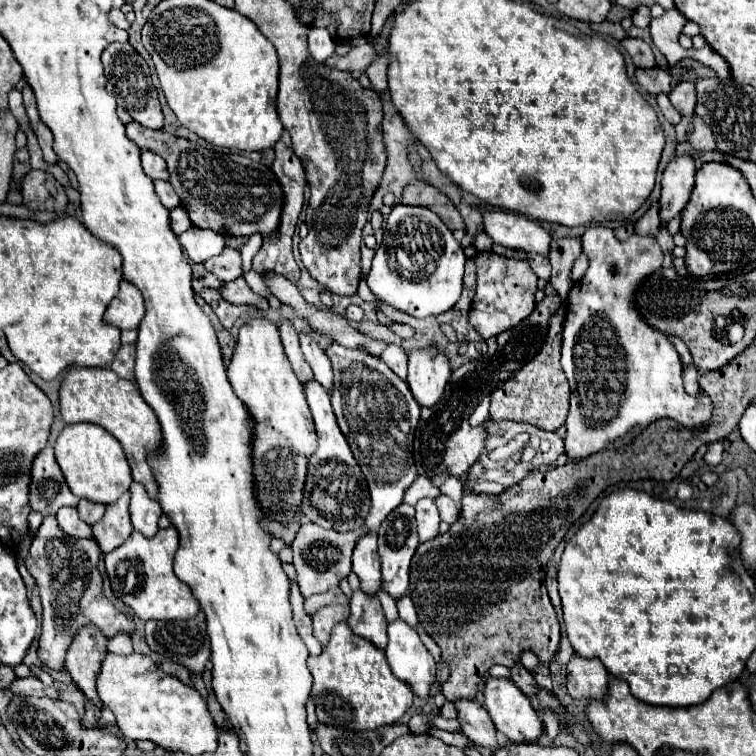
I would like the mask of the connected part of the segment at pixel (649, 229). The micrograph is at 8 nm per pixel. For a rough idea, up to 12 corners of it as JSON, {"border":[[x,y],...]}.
{"border":[[655,201],[647,213],[635,223],[635,233],[657,235],[659,203]]}

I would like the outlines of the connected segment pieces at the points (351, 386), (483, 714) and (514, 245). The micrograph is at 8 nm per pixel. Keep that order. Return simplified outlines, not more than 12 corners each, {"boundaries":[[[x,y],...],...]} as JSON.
{"boundaries":[[[337,343],[331,405],[371,493],[353,549],[381,587],[377,531],[417,479],[411,389]],[[457,699],[461,731],[497,749],[495,725],[479,701]],[[487,211],[483,227],[507,249],[547,255],[551,235],[519,213]]]}

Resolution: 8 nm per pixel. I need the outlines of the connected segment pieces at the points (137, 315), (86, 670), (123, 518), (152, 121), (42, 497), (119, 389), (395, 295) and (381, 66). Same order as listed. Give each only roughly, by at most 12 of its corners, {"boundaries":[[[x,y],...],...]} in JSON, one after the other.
{"boundaries":[[[121,281],[105,321],[121,331],[137,329],[143,315],[141,291]],[[85,625],[67,649],[71,679],[97,707],[95,673],[109,637]],[[129,491],[107,505],[93,537],[107,553],[125,543],[133,525]],[[111,43],[101,63],[107,91],[143,127],[163,113],[149,65],[129,43]],[[47,443],[31,465],[29,507],[55,515],[75,497]],[[67,369],[63,421],[95,423],[123,447],[133,479],[157,499],[147,449],[161,427],[133,381]],[[399,203],[365,281],[413,317],[459,301],[459,241]],[[377,57],[365,71],[377,95],[387,91],[387,57]]]}

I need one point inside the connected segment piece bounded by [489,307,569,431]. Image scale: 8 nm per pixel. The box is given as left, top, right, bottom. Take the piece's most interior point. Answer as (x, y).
(538, 394)

